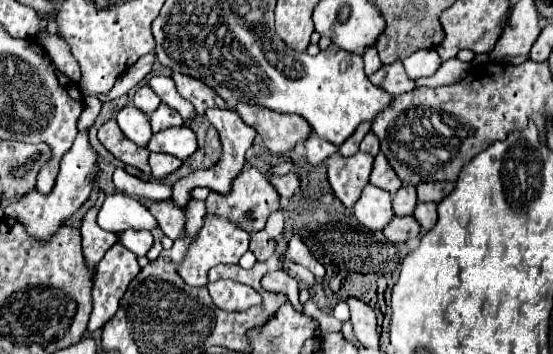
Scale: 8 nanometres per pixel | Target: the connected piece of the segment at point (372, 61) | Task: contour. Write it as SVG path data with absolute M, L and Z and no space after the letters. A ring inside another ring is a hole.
M370 49L370 51L364 55L364 65L366 65L366 75L372 75L374 71L378 71L378 69L382 67L376 49Z

